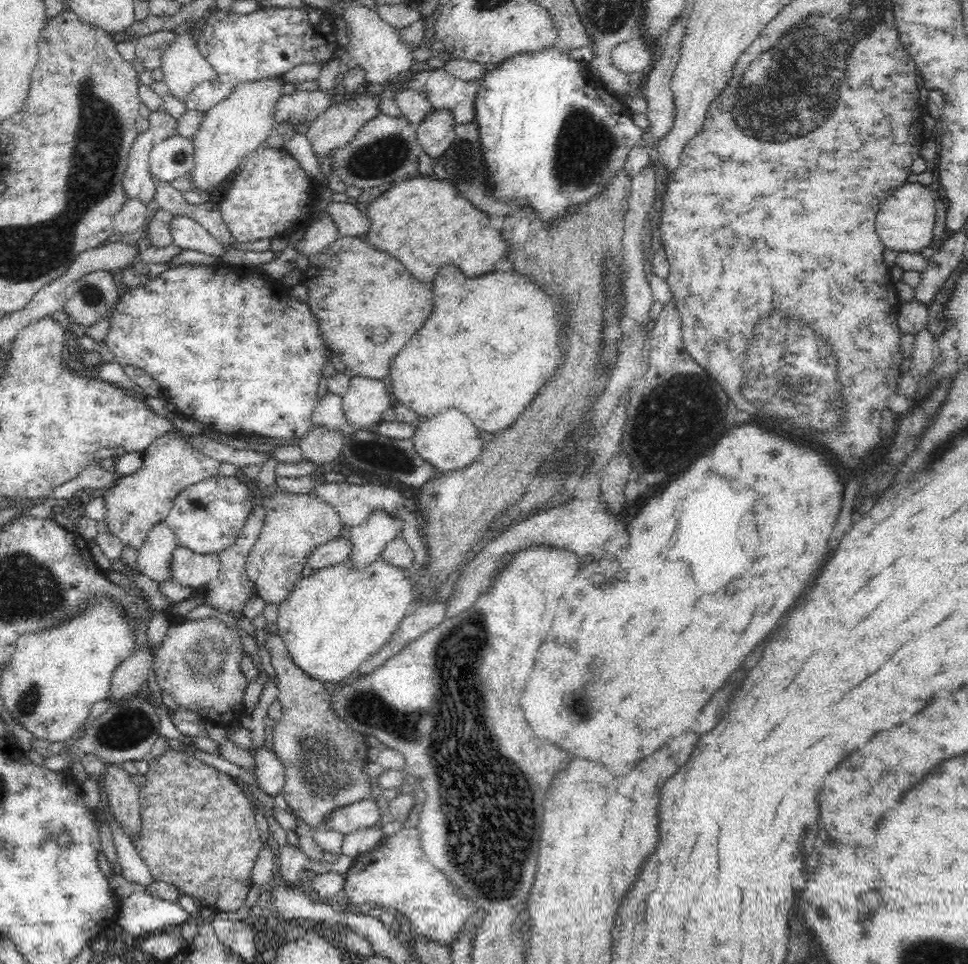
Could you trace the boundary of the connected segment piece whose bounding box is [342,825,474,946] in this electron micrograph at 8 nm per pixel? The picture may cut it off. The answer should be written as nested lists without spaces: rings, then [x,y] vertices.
[[[400,828],[394,836],[384,839],[380,844],[371,848],[369,852],[364,852],[353,858],[352,866],[345,874],[345,884],[342,894],[349,899],[352,905],[358,909],[371,909],[377,911],[381,906],[390,911],[398,911],[404,915],[404,918],[410,922],[410,929],[414,943],[426,941],[436,943],[440,946],[449,945],[456,937],[460,928],[470,914],[474,913],[474,907],[466,901],[460,899],[454,893],[454,887],[450,881],[440,873],[422,853],[420,853],[420,839],[418,839],[418,829]]]

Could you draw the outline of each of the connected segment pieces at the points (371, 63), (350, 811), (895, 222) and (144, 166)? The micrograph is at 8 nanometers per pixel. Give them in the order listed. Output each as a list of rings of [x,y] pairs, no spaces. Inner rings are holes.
[[[348,4],[344,12],[344,20],[348,23],[348,39],[350,39],[346,50],[357,65],[356,68],[360,68],[365,73],[368,87],[380,90],[382,86],[402,78],[405,72],[410,70],[414,59],[410,50],[399,38],[398,30],[384,22],[374,10],[360,4]]]
[[[373,796],[348,806],[334,808],[319,828],[346,836],[363,828],[378,826],[380,816],[377,800]]]
[[[921,183],[904,184],[890,198],[884,200],[880,214],[876,218],[876,232],[882,244],[896,252],[920,253],[932,242],[934,228],[934,199],[930,187]]]
[[[148,133],[137,135],[122,180],[126,200],[140,199],[146,206],[153,201],[157,188],[148,169],[148,158],[153,147],[152,136]]]

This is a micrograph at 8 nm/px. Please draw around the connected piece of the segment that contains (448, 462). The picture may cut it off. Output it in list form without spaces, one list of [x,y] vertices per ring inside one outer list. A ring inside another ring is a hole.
[[[446,409],[420,422],[410,440],[418,456],[434,467],[435,474],[443,475],[471,465],[480,456],[485,441],[478,434],[479,430],[466,414],[458,409]]]

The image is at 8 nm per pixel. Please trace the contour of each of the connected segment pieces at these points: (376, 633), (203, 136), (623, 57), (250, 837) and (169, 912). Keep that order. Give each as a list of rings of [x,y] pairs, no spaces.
[[[376,559],[354,571],[349,562],[343,561],[335,566],[318,569],[292,586],[290,594],[279,604],[276,634],[283,640],[290,659],[300,672],[322,684],[338,684],[347,676],[354,676],[359,666],[382,648],[413,605],[412,585],[405,570],[386,563],[384,559]]]
[[[283,78],[240,84],[226,100],[205,112],[200,128],[192,139],[193,166],[188,176],[193,183],[193,189],[210,193],[222,188],[248,154],[261,146],[274,129],[272,112],[281,96],[283,85]]]
[[[634,38],[616,46],[611,52],[614,67],[625,76],[648,71],[653,65],[654,49],[646,38]]]
[[[168,748],[151,760],[145,778],[145,784],[138,790],[140,834],[129,835],[138,856],[147,864],[156,881],[164,880],[175,885],[179,894],[189,894],[217,912],[236,912],[247,899],[252,886],[252,867],[261,849],[252,803],[231,776],[217,772],[178,748]]]
[[[136,890],[128,897],[117,899],[119,913],[116,924],[130,938],[143,938],[162,932],[168,926],[183,923],[189,914],[178,905]]]

